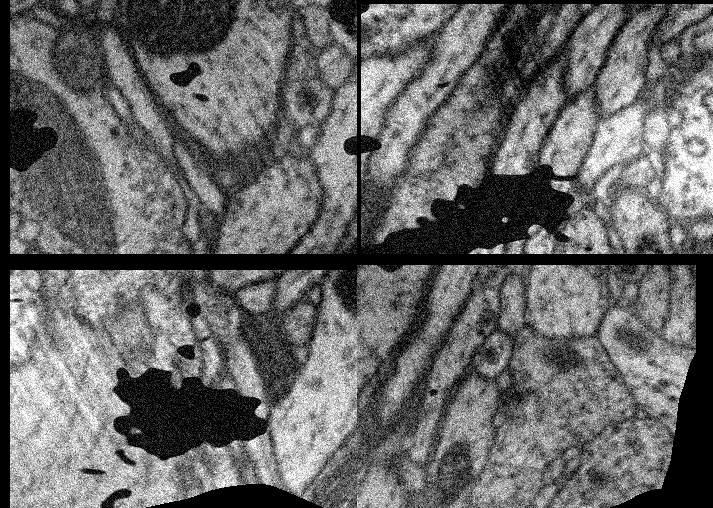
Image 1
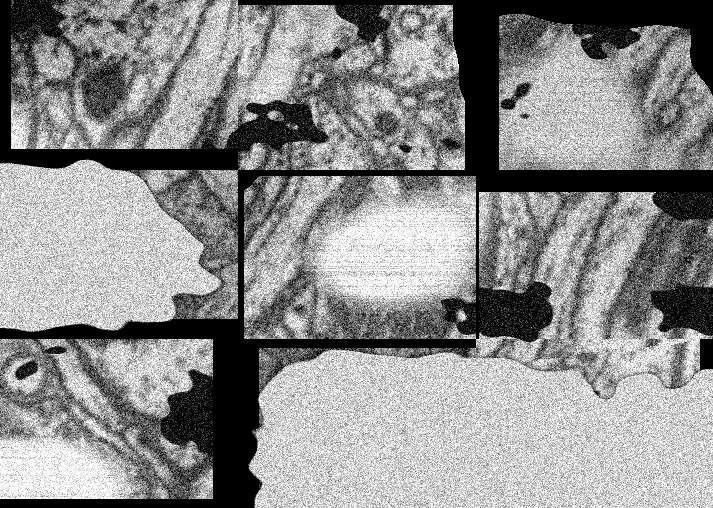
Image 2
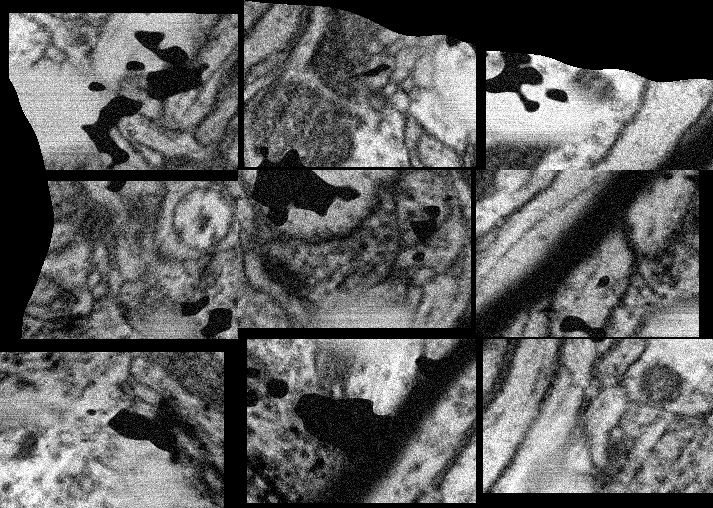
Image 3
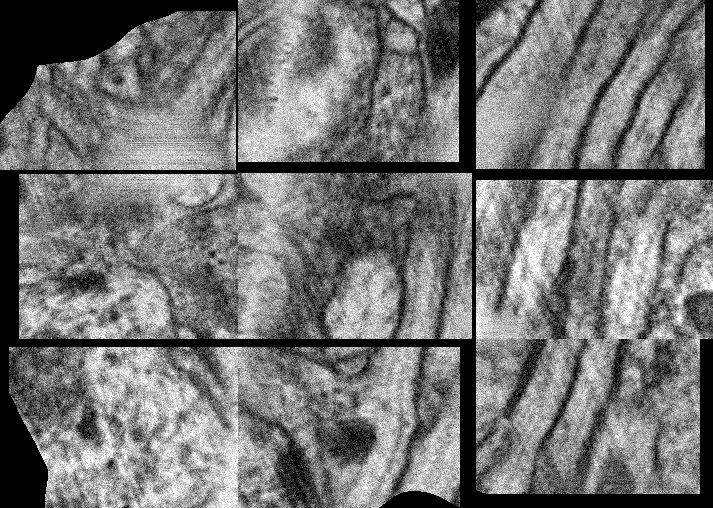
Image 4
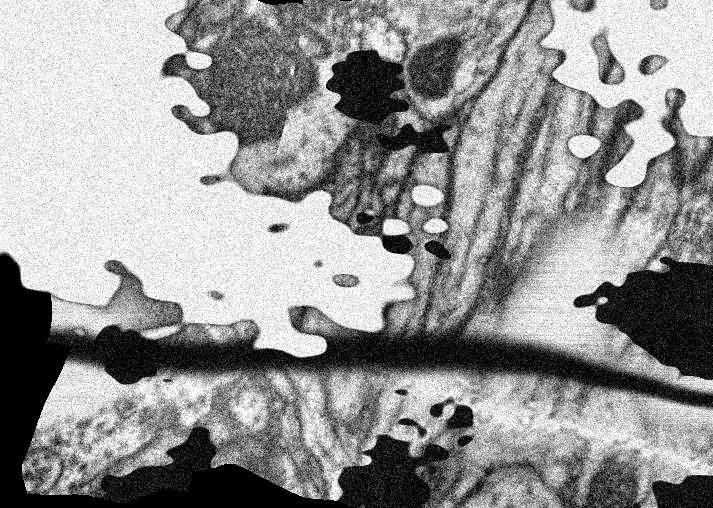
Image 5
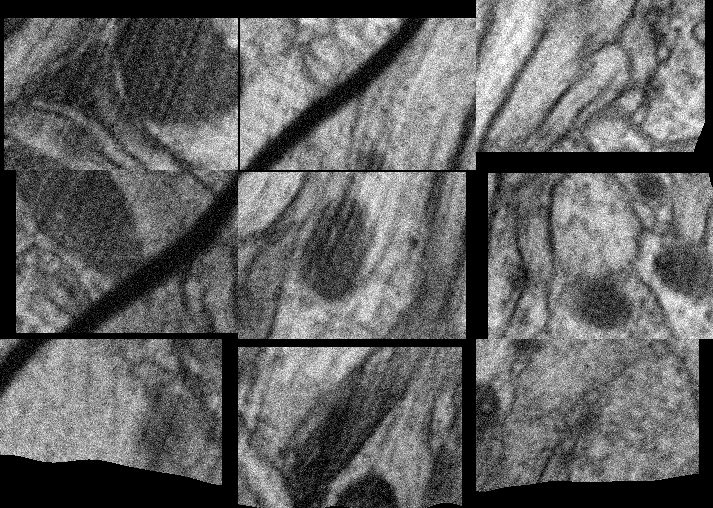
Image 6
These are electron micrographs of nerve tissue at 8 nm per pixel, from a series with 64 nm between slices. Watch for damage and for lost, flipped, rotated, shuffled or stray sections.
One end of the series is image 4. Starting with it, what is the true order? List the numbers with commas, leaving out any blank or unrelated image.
4, 3, 5, 2, 1, 6

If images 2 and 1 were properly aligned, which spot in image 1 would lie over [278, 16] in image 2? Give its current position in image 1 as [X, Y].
[555, 128]

